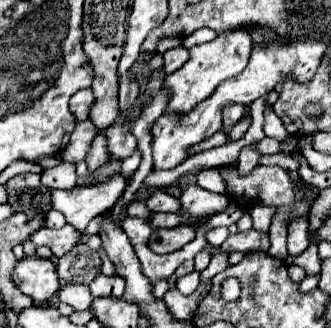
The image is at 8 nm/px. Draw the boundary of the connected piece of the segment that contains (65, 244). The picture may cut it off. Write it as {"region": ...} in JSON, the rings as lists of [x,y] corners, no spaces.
{"region":[[[65,224],[59,230],[41,228],[31,236],[35,246],[41,246],[41,244],[49,246],[53,250],[53,256],[57,256],[57,258],[67,254],[79,242],[79,238],[81,238],[81,232],[77,232],[71,224]]]}

